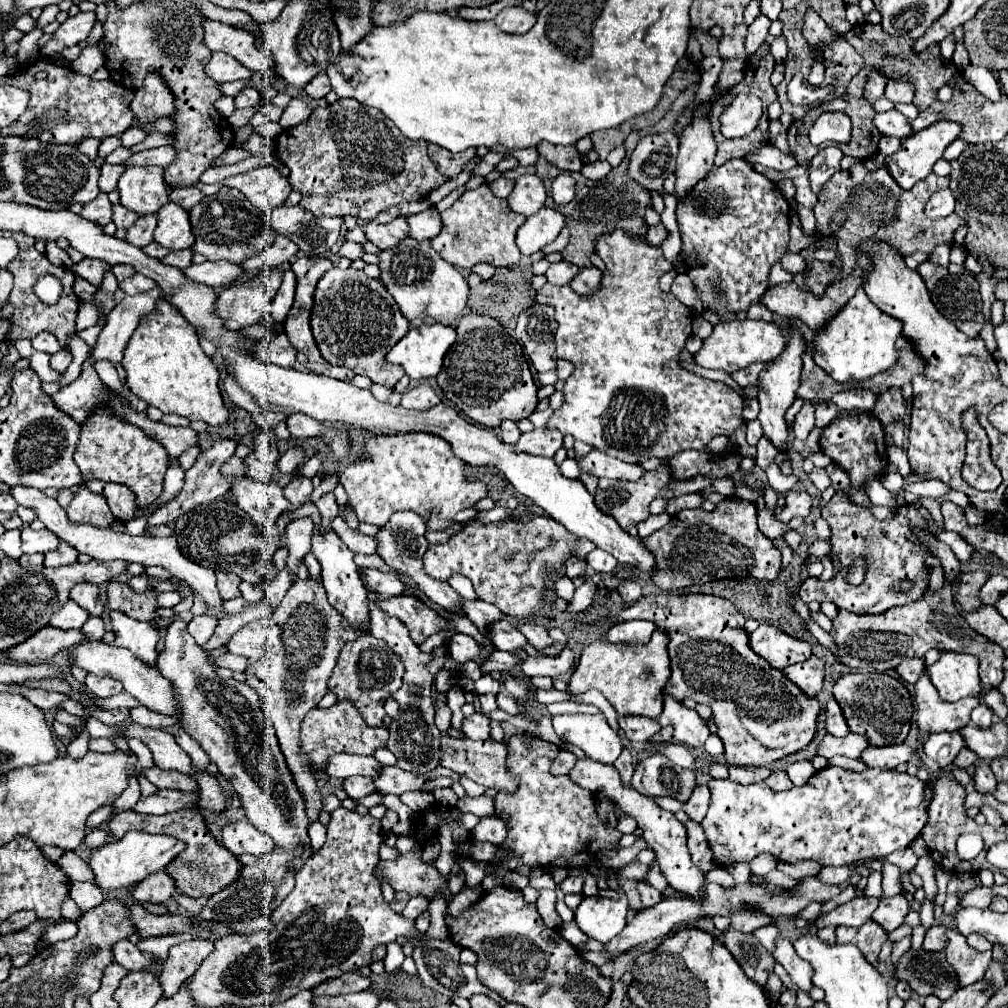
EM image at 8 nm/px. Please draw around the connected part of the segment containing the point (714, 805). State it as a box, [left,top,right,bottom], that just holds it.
[702,767,928,865]

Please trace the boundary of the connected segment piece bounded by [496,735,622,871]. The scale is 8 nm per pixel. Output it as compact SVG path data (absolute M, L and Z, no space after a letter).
M514 735L508 741L508 769L514 771L514 775L520 779L518 791L514 795L498 793L496 795L496 815L506 823L508 839L504 841L504 847L508 847L514 857L508 861L502 861L500 865L508 871L515 871L521 865L542 865L542 867L576 867L576 865L588 865L590 861L596 861L600 849L612 849L622 833L616 829L608 829L596 815L596 801L590 795L590 791L578 787L570 781L568 775L554 777L548 773L552 759L558 755L558 747L554 743L532 739L532 749L528 751L524 745L524 737Z

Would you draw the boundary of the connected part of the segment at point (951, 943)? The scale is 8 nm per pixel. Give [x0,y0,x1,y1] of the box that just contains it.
[946,929,992,987]

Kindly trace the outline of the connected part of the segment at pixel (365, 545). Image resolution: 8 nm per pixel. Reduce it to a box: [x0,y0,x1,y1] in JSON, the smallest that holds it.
[332,517,374,555]

